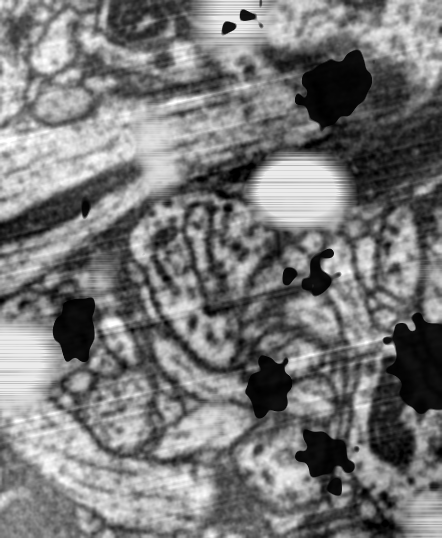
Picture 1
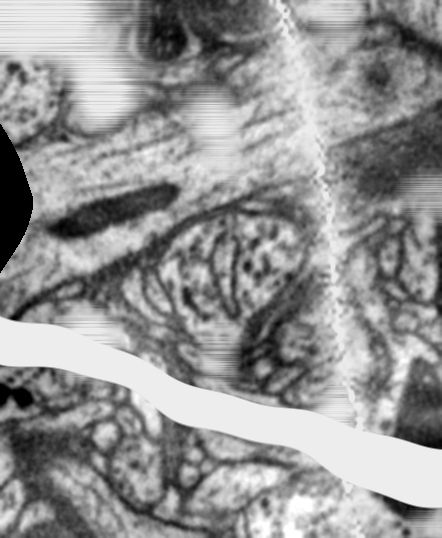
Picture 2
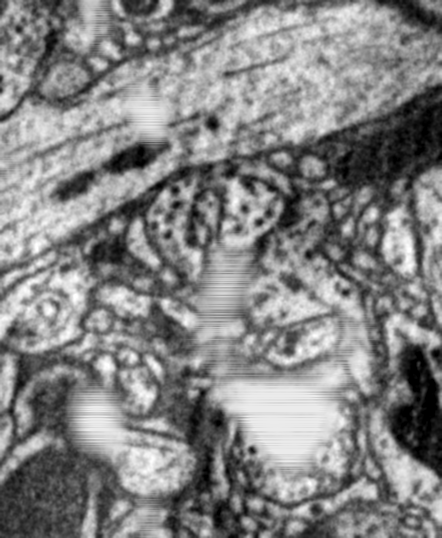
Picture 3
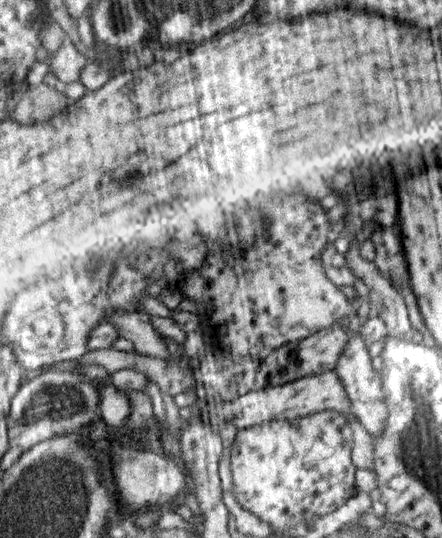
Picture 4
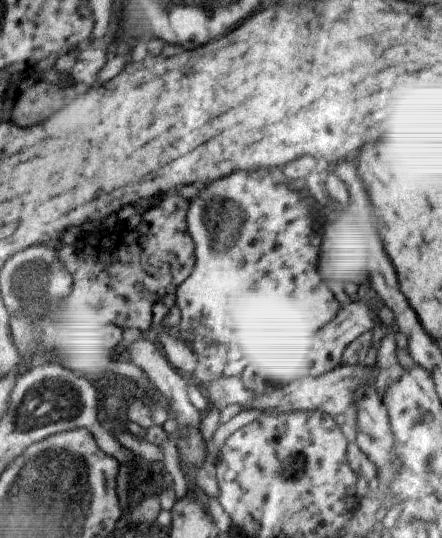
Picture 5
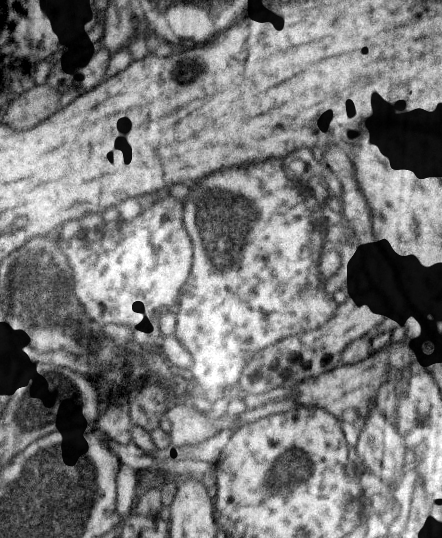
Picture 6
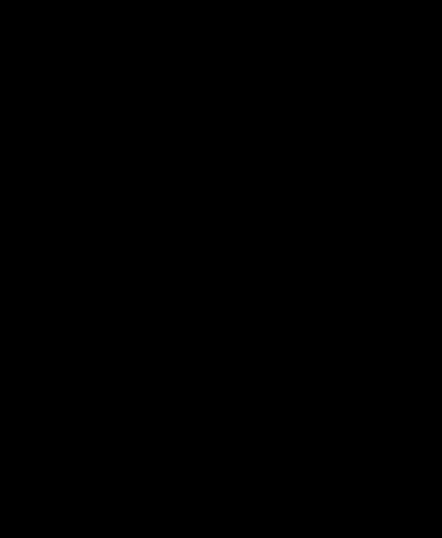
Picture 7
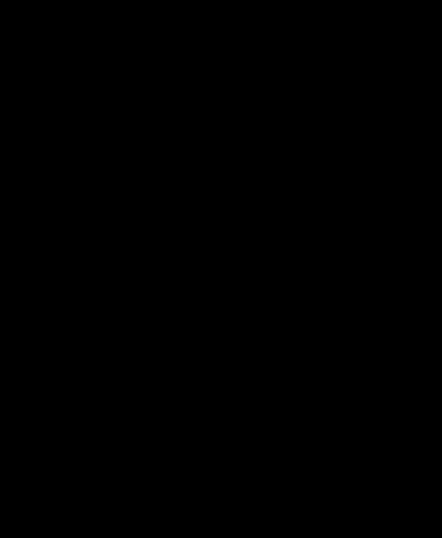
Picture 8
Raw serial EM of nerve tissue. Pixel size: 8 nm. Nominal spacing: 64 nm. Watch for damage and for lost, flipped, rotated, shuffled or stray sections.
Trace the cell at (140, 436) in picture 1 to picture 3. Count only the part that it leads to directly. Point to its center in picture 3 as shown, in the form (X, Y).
(136, 393)

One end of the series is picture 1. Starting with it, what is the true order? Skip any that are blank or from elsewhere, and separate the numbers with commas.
1, 2, 3, 4, 5, 6

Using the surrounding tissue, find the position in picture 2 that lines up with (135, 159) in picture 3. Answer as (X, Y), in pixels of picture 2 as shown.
(153, 203)

